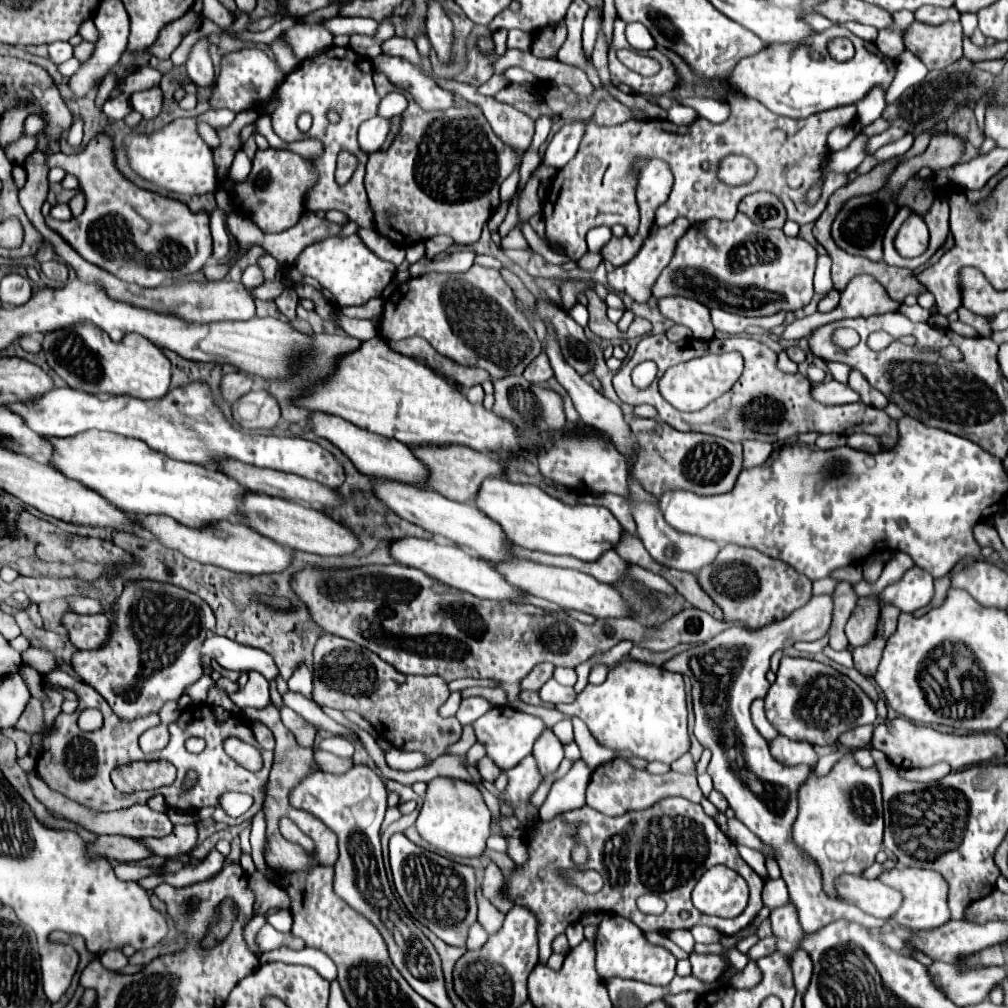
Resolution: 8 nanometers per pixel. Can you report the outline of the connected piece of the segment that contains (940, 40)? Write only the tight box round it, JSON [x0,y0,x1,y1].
[904,21,962,69]

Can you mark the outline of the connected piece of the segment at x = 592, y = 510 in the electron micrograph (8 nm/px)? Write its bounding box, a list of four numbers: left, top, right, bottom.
[474,477,622,561]

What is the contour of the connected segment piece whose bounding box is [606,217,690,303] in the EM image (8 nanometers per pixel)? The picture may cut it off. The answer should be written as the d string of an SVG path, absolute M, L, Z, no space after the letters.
M680 217L676 221L672 221L670 225L666 227L658 227L658 231L652 231L640 253L636 253L636 257L632 261L628 261L626 265L622 267L614 267L614 271L610 271L606 277L608 277L608 285L618 291L618 293L626 293L628 297L632 297L636 303L646 303L650 297L652 297L652 285L654 281L658 279L660 271L664 269L664 265L668 265L668 261L672 259L672 249L676 245L676 241L680 239L680 235L686 233L686 229L690 227L690 221L686 217Z

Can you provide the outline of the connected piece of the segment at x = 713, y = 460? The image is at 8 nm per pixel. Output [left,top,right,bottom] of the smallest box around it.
[630,419,742,497]

